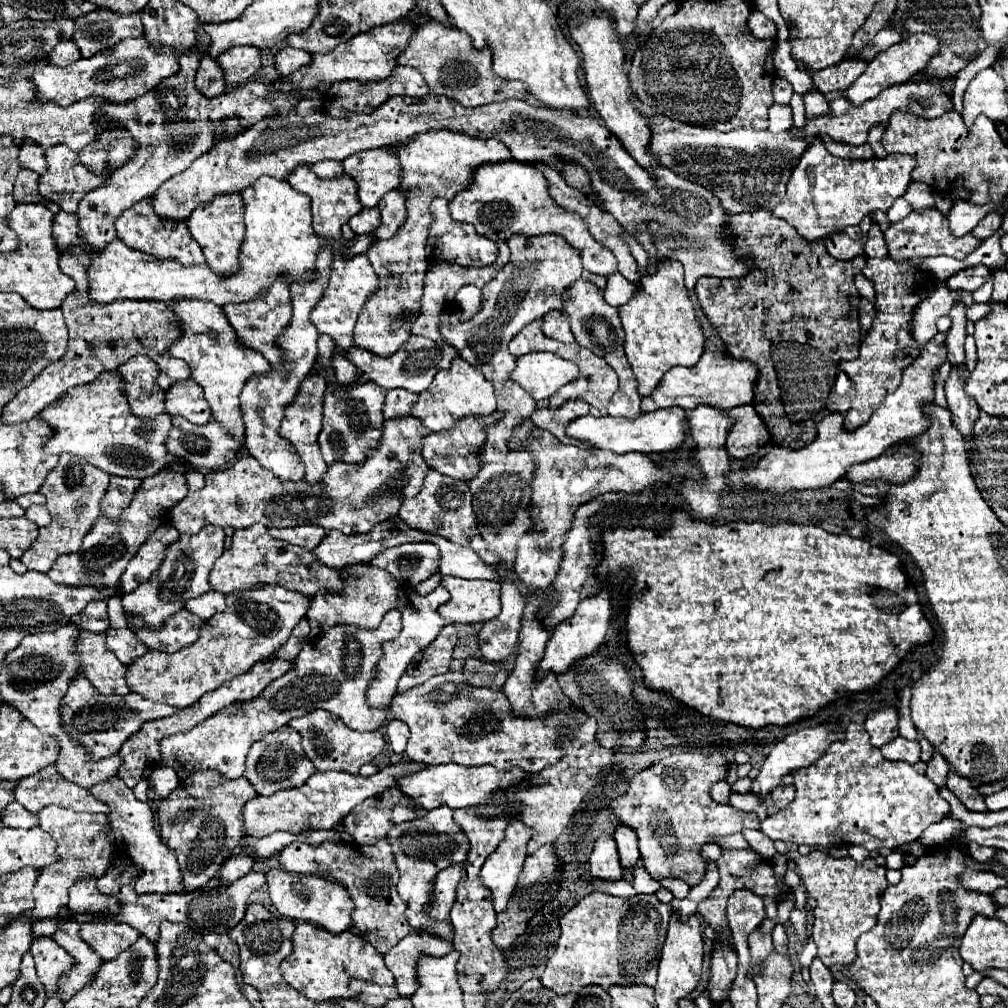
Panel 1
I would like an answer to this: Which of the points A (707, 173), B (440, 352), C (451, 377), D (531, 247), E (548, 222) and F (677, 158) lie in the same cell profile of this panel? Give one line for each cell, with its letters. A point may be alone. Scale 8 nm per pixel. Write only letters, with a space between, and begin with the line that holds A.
A F
B
C
D
E

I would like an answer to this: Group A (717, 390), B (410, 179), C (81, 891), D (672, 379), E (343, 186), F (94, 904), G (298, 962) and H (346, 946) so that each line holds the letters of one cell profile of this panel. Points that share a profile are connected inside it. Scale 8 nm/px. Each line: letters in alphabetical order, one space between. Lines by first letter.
A D
B
C F
E
G H

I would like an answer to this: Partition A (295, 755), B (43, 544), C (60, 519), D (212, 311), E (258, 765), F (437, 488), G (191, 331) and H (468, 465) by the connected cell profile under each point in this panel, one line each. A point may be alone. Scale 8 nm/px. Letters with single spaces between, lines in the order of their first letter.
A E
B C
D G
F
H

